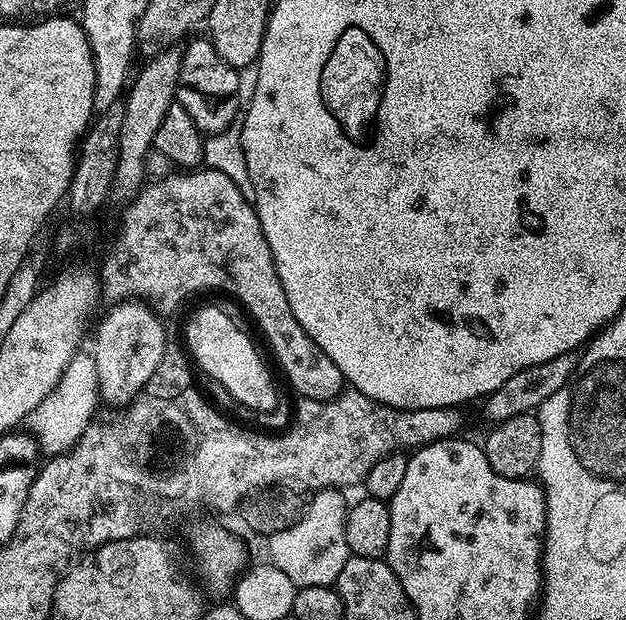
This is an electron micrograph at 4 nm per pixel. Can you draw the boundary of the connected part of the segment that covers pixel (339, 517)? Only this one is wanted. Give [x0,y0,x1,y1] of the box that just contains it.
[266,489,351,588]

